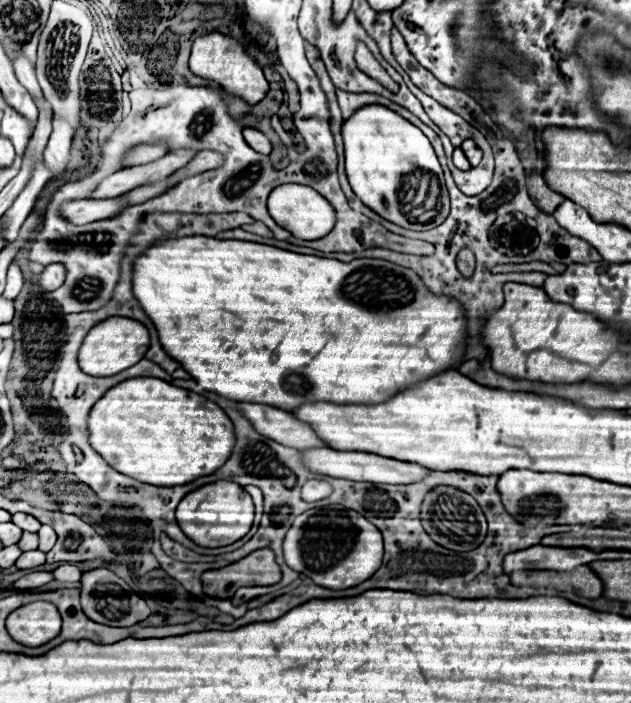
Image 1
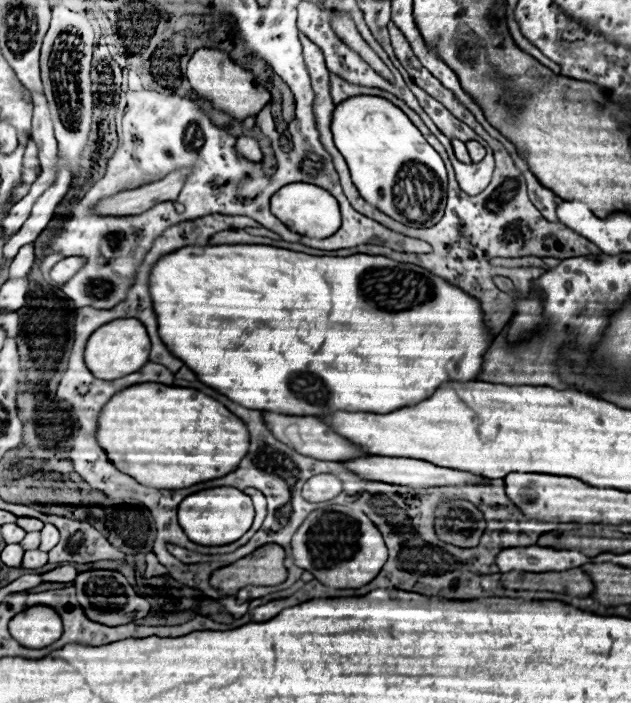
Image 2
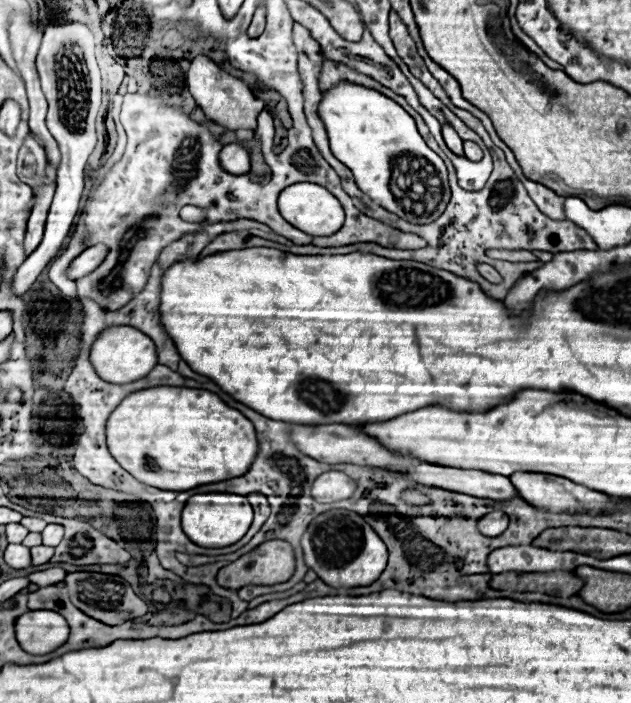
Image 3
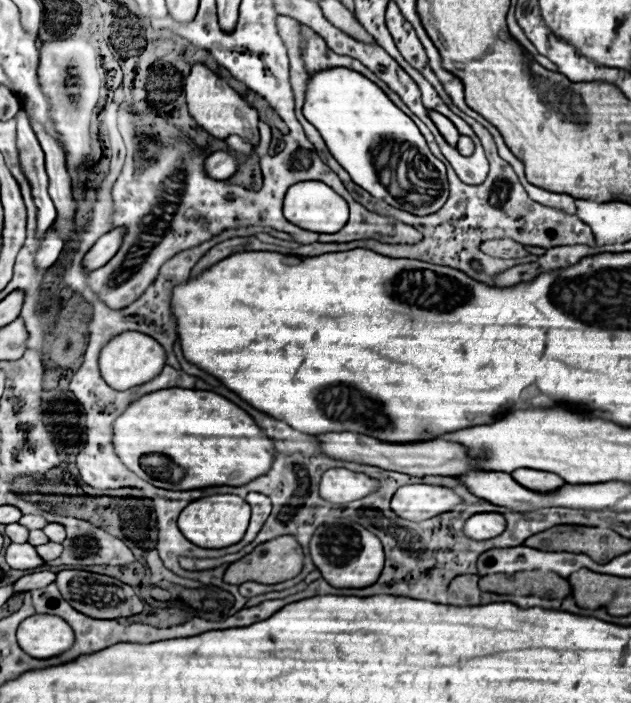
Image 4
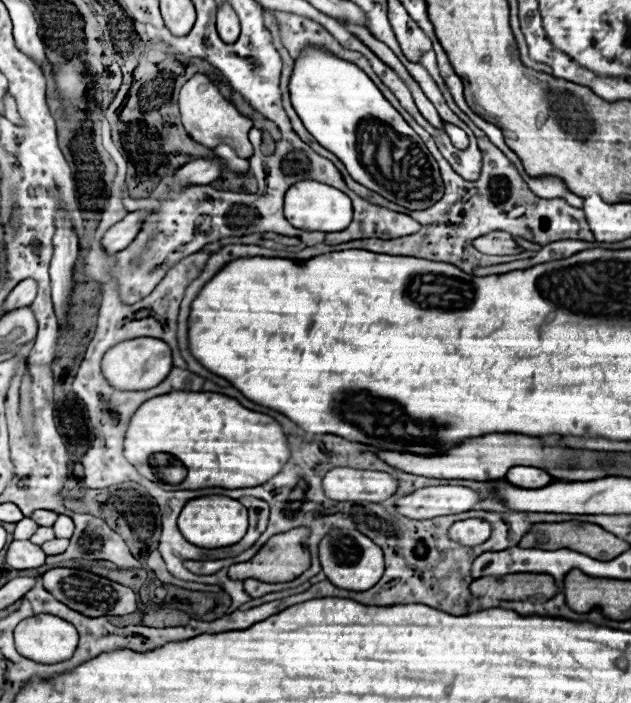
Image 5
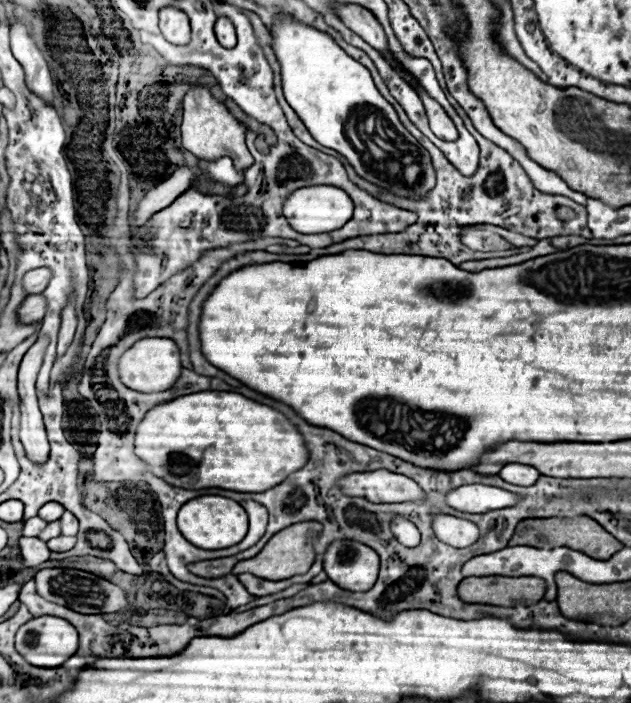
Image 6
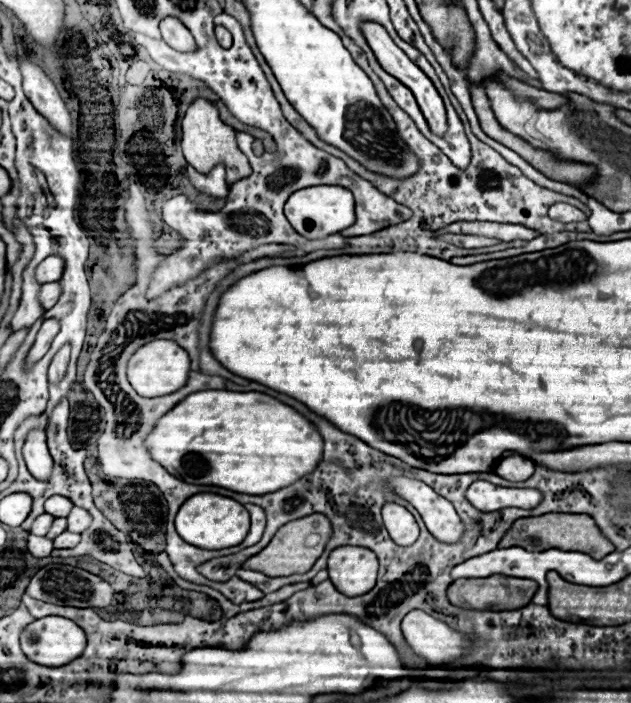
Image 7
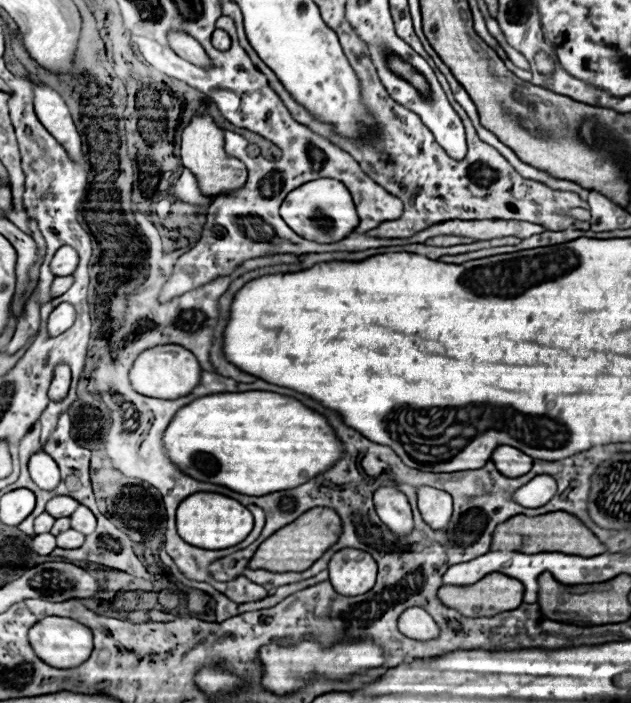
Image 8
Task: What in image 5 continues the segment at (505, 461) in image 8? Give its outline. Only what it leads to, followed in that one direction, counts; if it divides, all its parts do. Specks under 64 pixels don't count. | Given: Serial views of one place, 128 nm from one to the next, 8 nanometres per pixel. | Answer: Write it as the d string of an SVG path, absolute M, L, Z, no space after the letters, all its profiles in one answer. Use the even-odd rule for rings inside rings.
M514 466L508 470L506 480L520 488L544 488L554 482L554 478L548 472L534 466Z

